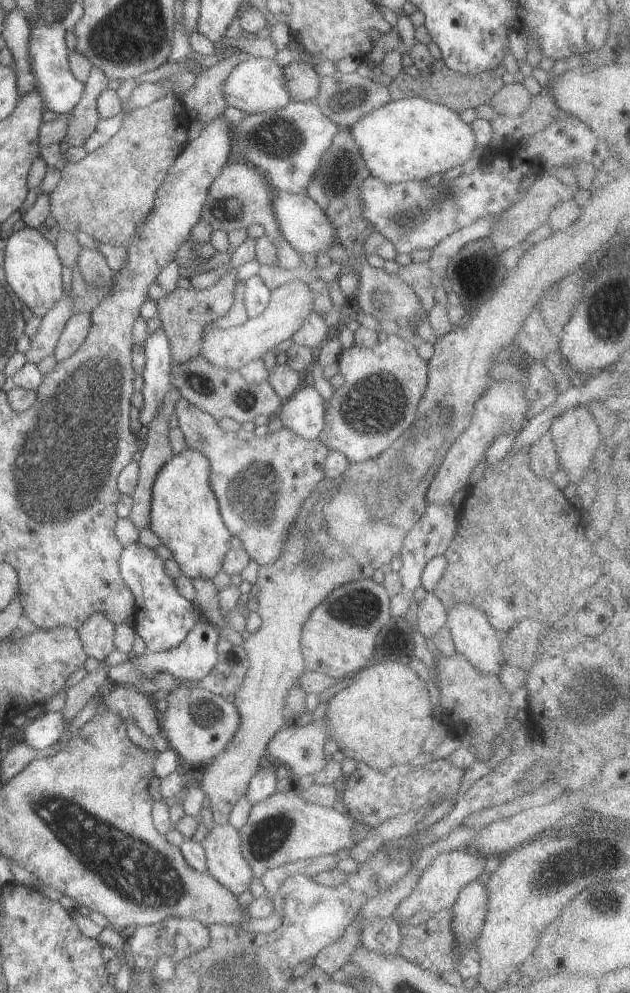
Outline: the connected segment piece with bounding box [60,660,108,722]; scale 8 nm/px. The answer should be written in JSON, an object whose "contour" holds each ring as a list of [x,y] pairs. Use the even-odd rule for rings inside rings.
{"contour":[[[101,660],[97,668],[88,672],[80,682],[65,687],[65,702],[60,710],[65,721],[69,722],[89,702],[89,699],[98,693],[99,686],[107,681],[107,669],[108,666]]]}

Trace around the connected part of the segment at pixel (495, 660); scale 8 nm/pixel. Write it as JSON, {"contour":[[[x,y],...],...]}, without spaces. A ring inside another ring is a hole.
{"contour":[[[453,605],[447,608],[446,619],[444,625],[449,630],[454,650],[465,656],[465,660],[480,674],[480,675],[495,675],[495,672],[501,668],[503,660],[501,660],[501,650],[499,650],[499,640],[495,630],[487,624],[487,618],[483,612],[479,612],[473,606]]]}

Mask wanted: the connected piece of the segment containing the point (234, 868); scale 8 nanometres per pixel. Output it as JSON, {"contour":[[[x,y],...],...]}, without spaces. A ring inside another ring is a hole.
{"contour":[[[229,822],[213,825],[201,840],[206,872],[234,895],[248,890],[250,866],[241,856],[238,830]]]}

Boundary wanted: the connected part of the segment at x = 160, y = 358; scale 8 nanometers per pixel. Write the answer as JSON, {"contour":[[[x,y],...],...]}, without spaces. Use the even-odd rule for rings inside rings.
{"contour":[[[160,327],[142,342],[145,364],[142,372],[142,404],[137,420],[147,426],[157,414],[165,393],[170,389],[170,352],[168,340]]]}

